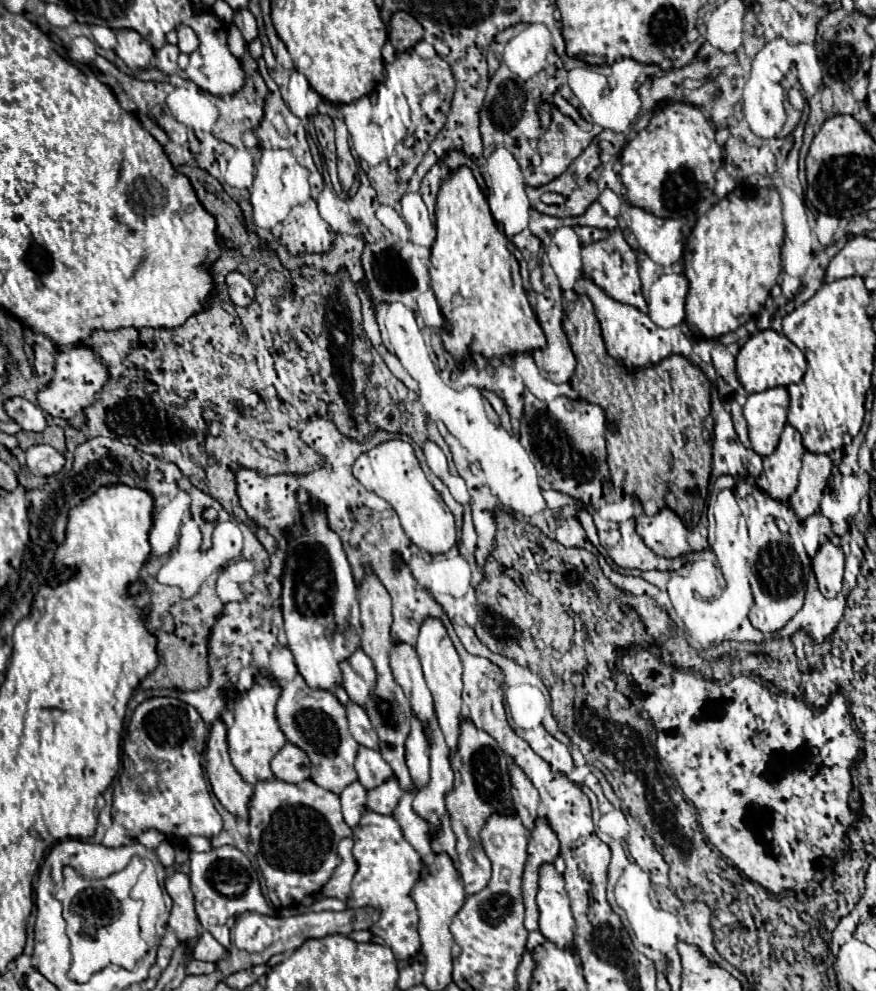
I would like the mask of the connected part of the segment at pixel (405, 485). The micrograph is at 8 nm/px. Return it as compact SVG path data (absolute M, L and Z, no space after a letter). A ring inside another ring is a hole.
M391 439L375 445L373 449L357 457L353 465L353 475L365 489L377 493L395 509L401 519L403 531L407 533L411 543L417 545L421 551L427 551L429 555L439 555L447 553L455 545L455 519L443 503L441 495L427 481L411 443L403 439Z

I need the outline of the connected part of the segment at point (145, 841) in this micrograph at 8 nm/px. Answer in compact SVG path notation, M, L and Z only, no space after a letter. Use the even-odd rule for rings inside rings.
M147 829L147 831L143 831L143 833L137 837L137 841L139 841L141 845L145 845L147 849L155 849L161 841L165 841L166 839L167 835L161 833L161 831L157 831L157 829Z

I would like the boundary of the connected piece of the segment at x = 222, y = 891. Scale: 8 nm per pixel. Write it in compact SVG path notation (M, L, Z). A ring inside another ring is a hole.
M231 845L213 847L207 853L191 853L191 889L195 895L195 911L201 927L209 931L225 949L229 949L229 931L235 919L247 911L259 911L261 915L275 915L261 893L259 879L245 853Z

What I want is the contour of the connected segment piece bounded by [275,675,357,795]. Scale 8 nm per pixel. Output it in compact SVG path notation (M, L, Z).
M301 675L289 681L275 707L275 715L287 741L301 747L311 759L311 781L333 793L341 793L349 783L357 779L353 761L357 755L357 741L351 737L347 727L345 707L337 701L331 691L311 689Z

